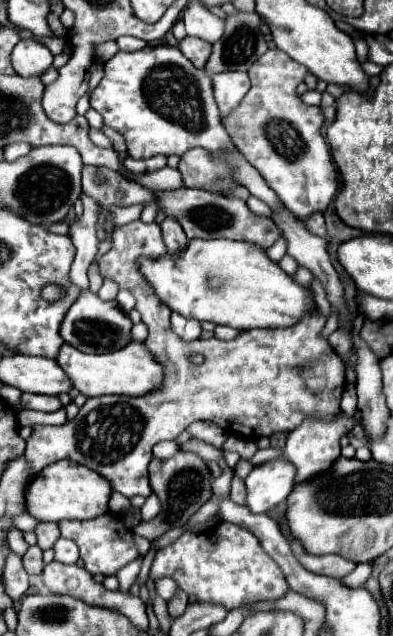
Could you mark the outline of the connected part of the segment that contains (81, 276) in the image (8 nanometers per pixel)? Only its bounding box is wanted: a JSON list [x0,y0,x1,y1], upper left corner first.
[70,192,98,290]

